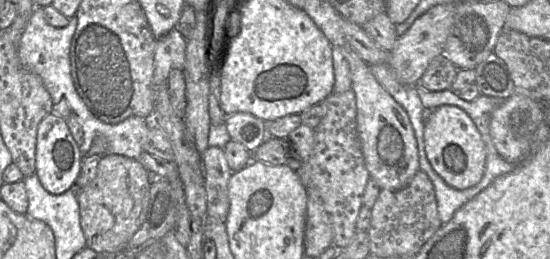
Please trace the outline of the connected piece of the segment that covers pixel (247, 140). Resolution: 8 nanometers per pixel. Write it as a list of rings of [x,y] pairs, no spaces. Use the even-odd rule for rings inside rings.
[[[250,113],[227,115],[225,125],[231,139],[243,144],[250,152],[268,137],[267,123]]]

